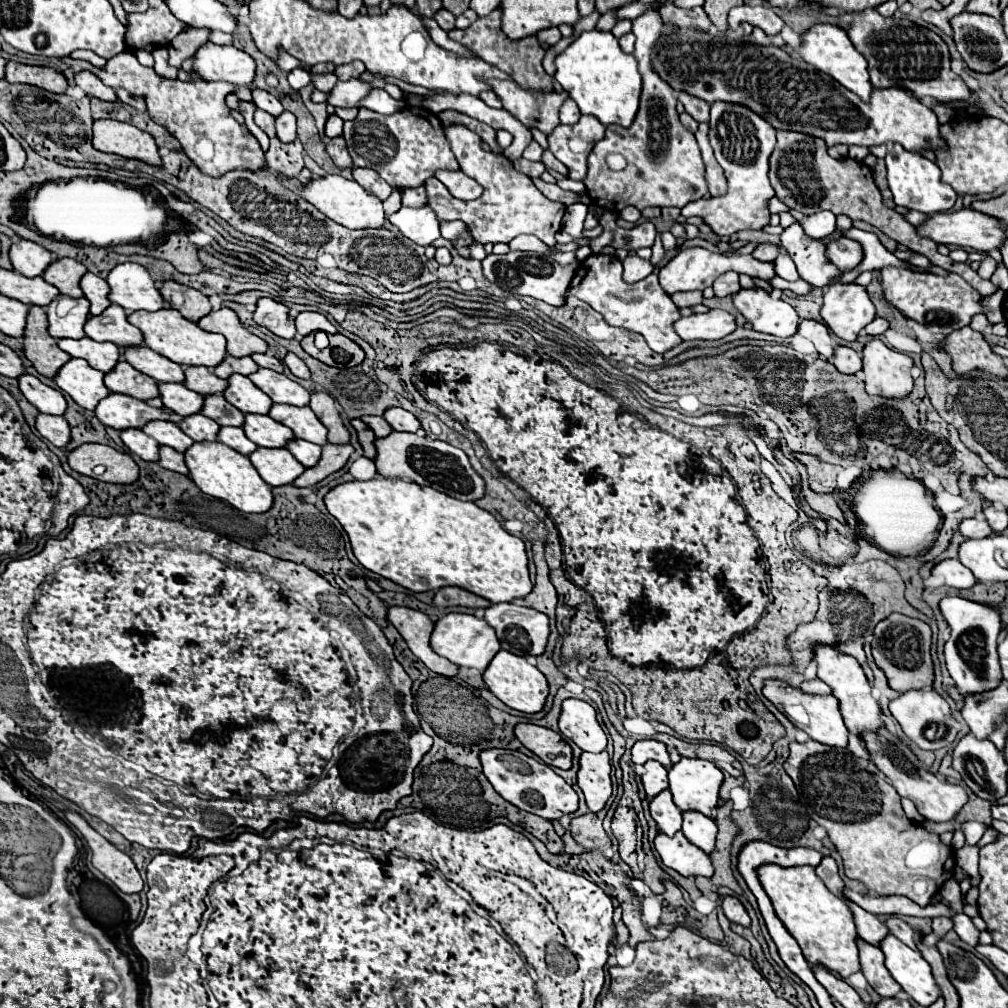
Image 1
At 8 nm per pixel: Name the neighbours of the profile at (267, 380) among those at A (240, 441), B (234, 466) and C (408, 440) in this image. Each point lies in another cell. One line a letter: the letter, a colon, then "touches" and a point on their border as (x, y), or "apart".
A: apart
B: apart
C: apart

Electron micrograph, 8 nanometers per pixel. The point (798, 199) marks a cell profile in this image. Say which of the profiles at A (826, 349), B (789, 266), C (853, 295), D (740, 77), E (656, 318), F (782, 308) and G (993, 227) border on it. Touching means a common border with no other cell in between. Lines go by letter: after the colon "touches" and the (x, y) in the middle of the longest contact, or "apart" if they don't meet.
A: apart
B: apart
C: apart
D: touches (804, 133)
E: apart
F: apart
G: touches (924, 237)

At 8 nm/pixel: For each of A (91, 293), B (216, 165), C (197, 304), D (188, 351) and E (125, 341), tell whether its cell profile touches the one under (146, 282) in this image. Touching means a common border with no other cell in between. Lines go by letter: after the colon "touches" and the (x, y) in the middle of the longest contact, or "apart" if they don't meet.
A: touches (109, 291)
B: apart
C: touches (162, 295)
D: touches (149, 311)
E: touches (119, 305)

